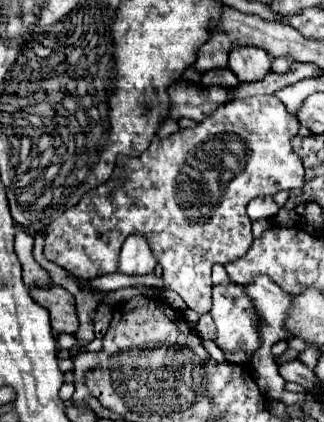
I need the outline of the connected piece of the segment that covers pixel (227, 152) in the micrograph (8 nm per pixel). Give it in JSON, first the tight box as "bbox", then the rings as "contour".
{"bbox":[44,95,304,311],"contour":[[[258,95],[220,105],[192,129],[182,129],[166,139],[154,137],[150,151],[146,149],[140,157],[120,155],[116,169],[106,183],[88,189],[78,205],[66,209],[58,219],[48,223],[44,257],[76,277],[94,279],[98,275],[114,273],[120,247],[128,235],[142,235],[148,239],[156,261],[164,269],[162,279],[166,289],[176,291],[192,311],[208,311],[212,305],[212,265],[226,265],[244,257],[254,241],[250,231],[252,221],[246,215],[248,201],[272,195],[280,189],[296,189],[304,185],[304,165],[290,143],[298,129],[300,123],[288,113],[284,103],[274,95]]]}

